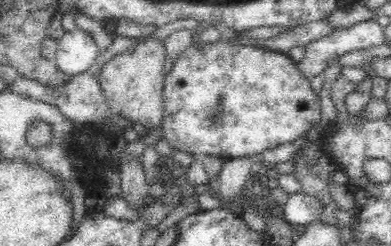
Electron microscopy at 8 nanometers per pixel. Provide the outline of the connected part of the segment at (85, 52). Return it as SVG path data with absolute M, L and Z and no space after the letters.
M76 27L58 40L56 57L52 62L63 74L74 76L87 72L100 53L92 35Z

